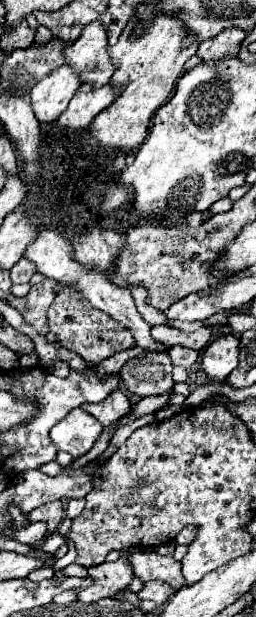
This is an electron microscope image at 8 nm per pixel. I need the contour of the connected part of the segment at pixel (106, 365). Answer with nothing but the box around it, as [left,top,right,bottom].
[97,345,147,373]

